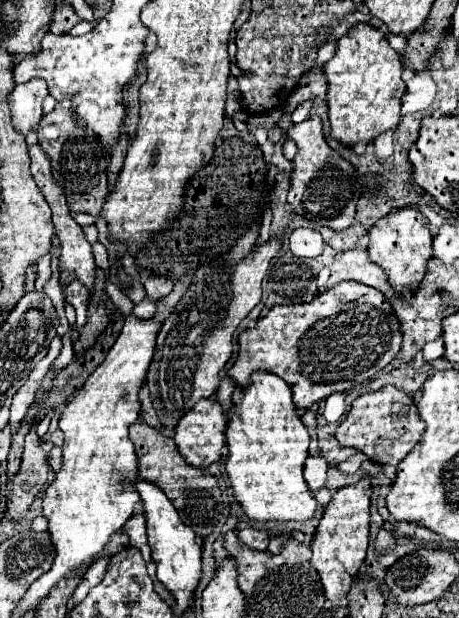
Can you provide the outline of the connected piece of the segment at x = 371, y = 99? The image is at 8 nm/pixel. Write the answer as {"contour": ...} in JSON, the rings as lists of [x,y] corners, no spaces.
{"contour":[[[357,24],[349,30],[347,36],[339,38],[335,56],[325,64],[325,78],[327,78],[327,108],[329,108],[329,124],[331,124],[331,138],[341,142],[343,146],[353,144],[369,144],[379,134],[395,128],[401,120],[401,98],[405,94],[405,82],[401,80],[401,56],[389,46],[385,34],[379,28],[369,24]]]}

